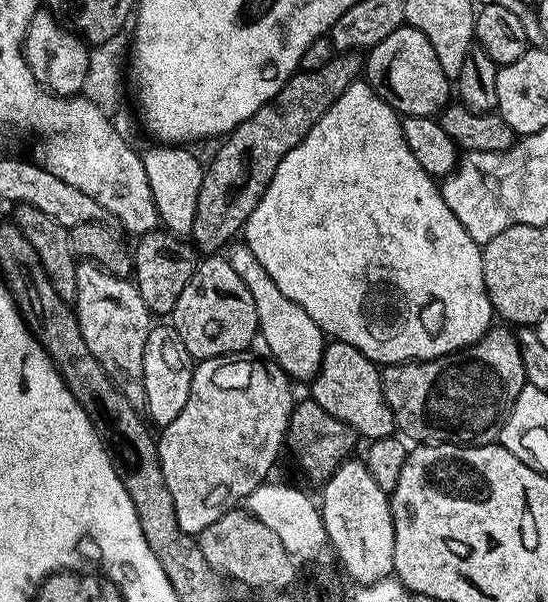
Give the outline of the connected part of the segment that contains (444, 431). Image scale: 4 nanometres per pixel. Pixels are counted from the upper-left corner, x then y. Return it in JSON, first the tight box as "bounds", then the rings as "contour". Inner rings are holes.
{"bounds":[380,329,526,445],"contour":[[[498,329],[488,331],[468,347],[436,359],[384,366],[380,377],[383,396],[393,413],[396,428],[419,445],[492,442],[498,436],[517,393],[521,393],[526,383],[516,336],[511,331]]]}

